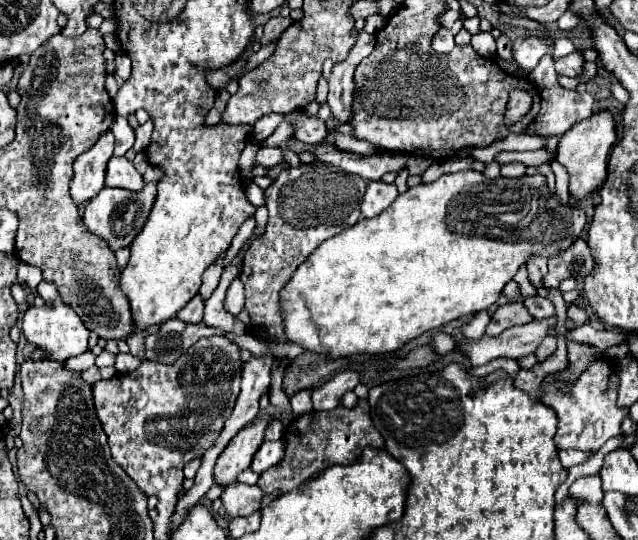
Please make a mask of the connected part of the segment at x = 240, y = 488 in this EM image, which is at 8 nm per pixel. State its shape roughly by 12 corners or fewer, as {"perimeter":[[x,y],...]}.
{"perimeter":[[234,483],[220,495],[228,519],[252,515],[264,493]]}

